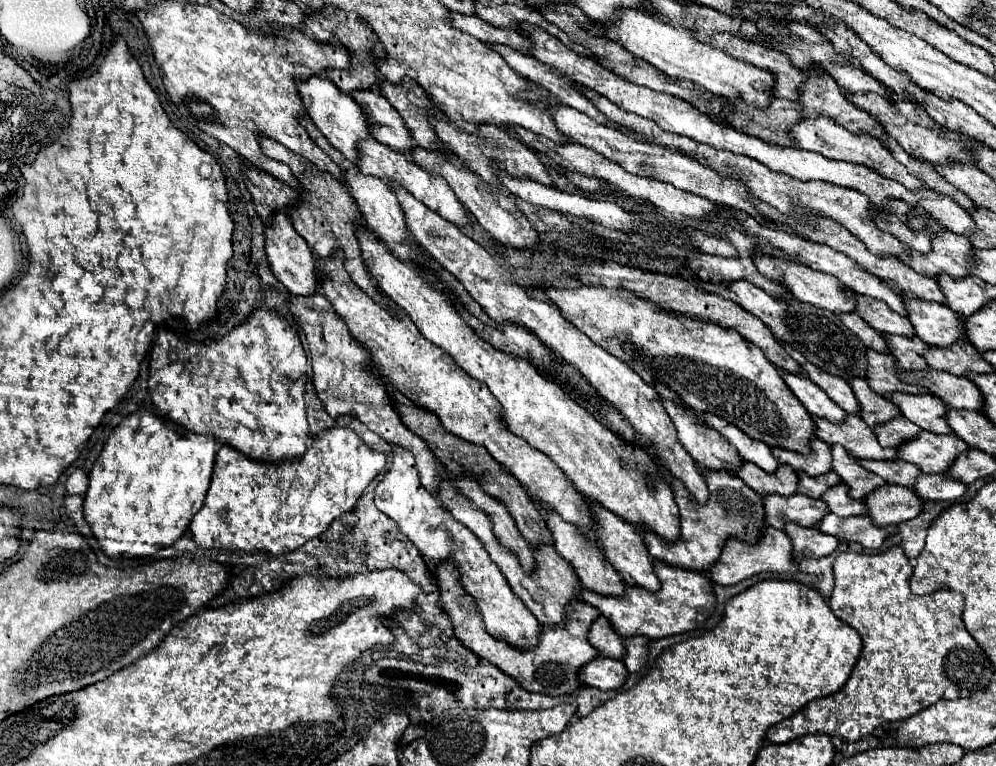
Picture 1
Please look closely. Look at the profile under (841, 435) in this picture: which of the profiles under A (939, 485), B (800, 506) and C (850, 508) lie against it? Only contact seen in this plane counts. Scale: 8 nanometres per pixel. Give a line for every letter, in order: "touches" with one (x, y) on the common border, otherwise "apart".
A: apart
B: apart
C: apart

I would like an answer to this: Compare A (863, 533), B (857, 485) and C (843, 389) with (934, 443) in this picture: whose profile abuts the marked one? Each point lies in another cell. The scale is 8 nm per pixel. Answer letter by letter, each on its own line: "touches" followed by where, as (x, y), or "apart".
A: apart
B: apart
C: apart

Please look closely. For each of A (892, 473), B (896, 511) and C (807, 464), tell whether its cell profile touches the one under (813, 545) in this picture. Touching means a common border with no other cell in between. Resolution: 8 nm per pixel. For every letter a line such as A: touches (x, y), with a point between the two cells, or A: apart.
A: apart
B: apart
C: apart

